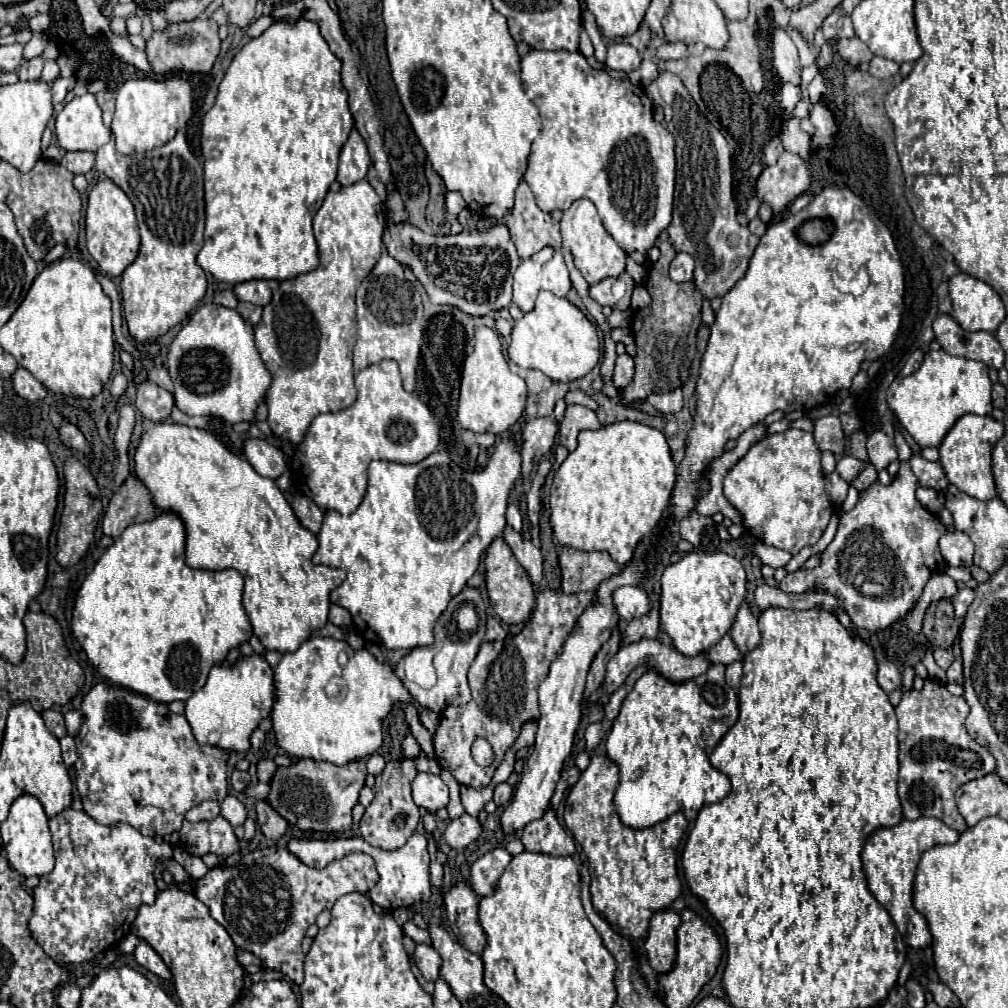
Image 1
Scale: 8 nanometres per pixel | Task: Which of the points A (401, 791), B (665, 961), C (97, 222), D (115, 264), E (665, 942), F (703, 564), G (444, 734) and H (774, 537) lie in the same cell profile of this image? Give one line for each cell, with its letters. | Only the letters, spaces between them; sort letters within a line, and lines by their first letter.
A
B E
C D
F
G
H

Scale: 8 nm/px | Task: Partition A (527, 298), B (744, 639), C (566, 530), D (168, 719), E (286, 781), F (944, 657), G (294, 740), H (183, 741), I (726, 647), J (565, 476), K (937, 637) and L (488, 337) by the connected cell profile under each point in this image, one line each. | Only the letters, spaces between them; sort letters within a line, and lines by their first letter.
A
B
C J
D H
E
F
G
I
K
L

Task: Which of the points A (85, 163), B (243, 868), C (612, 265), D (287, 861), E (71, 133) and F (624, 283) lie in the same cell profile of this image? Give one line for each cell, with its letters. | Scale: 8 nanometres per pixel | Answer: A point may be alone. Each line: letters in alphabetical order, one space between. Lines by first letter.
A
B D
C
E
F

